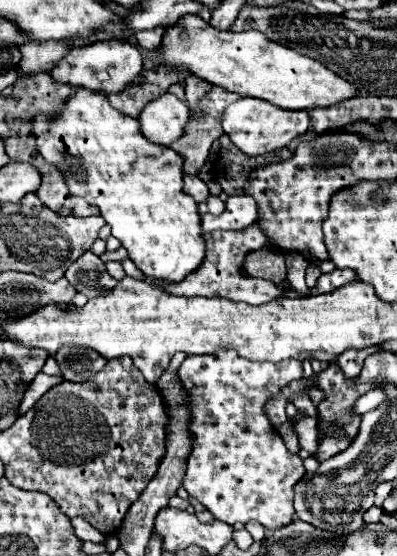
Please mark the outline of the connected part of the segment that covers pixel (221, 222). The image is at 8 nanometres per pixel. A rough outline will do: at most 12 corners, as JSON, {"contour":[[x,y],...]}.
{"contour":[[232,195],[218,217],[204,215],[202,231],[244,229],[258,219],[252,195]]}

